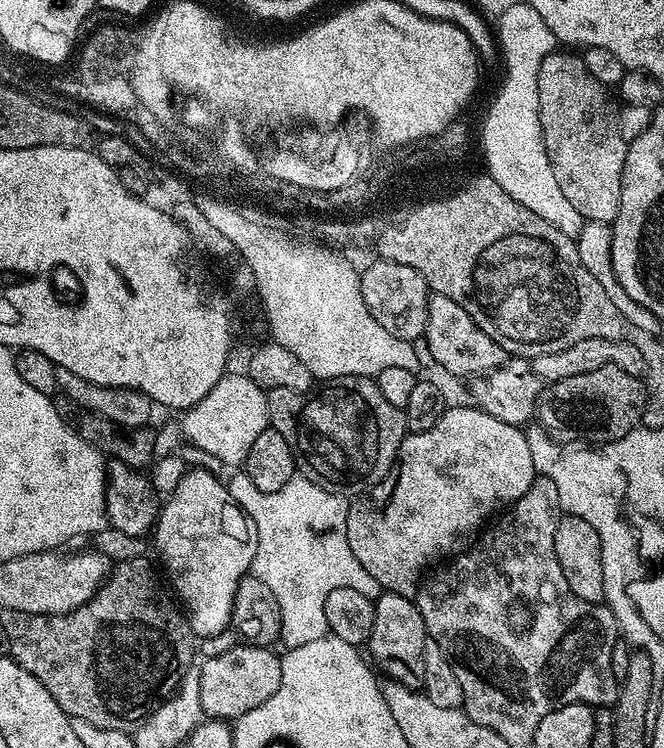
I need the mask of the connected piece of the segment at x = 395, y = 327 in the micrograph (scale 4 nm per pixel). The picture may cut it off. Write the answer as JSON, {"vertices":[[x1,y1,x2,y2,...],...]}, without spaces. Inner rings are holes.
{"vertices":[[373,259,368,269,360,272,359,287,362,298,374,314,378,326,390,330,395,338,406,339,411,342,419,341,424,334,426,318,428,317,428,298,430,289,428,283,410,266,402,266,398,262]]}

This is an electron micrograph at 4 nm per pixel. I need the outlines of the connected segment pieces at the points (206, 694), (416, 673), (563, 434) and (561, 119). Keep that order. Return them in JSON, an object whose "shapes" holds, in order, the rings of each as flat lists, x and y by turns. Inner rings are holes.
{"shapes":[[[240,642,234,650,226,650,226,654,218,654,218,658,204,660,201,665,198,671,202,710,205,717,214,720,234,722,239,716,246,714,246,710,262,706,262,702,266,702,266,698,270,698,274,690,278,690,278,682,282,682,280,657,268,646]],[[381,591,380,595,375,597,374,603,374,630,366,645,366,652,369,652,367,655,381,673,385,672,388,680,397,680,407,688,423,689,426,666,422,666,422,650,425,640,428,639,428,631,424,629,422,614,415,599]],[[602,366,602,370,551,381,538,398,534,420,547,436,559,442,616,440,643,421,647,393,641,377,626,374,626,370,618,370,618,366]],[[571,51,552,52,542,62,538,72,542,138,546,154,550,158,550,166,554,170,554,178,558,178,558,186,562,186,562,194,574,205,574,210,578,210,578,214,584,217,585,221,611,224,616,219,618,206,622,202,622,170,629,141,624,140,622,130,618,130,618,108,617,105,612,105,612,100,608,97,609,89,602,82,598,82,598,78,594,78,590,70,586,70,579,55,571,56,568,52]]]}

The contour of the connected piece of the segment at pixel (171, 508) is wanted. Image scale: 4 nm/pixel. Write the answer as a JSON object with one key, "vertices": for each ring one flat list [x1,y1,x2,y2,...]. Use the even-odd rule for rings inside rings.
{"vertices":[[202,468,185,472,178,486,161,505,161,512,153,533,154,546,176,590,175,595,187,612,193,637,204,639,231,625,234,594,238,582,249,573,257,553,257,527,252,519,234,502,227,483]]}

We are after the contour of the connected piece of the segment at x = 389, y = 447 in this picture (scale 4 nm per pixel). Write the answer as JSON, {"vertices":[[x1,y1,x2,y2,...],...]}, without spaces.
{"vertices":[[339,376,325,380,319,386,306,392,267,389,268,422,271,428,278,430,278,434,282,434,282,438,286,438,296,459,299,475,322,486,322,490,355,498,371,490,391,470,400,443,409,435,408,419,404,417,402,408,386,402,382,390,378,390,371,376]]}

